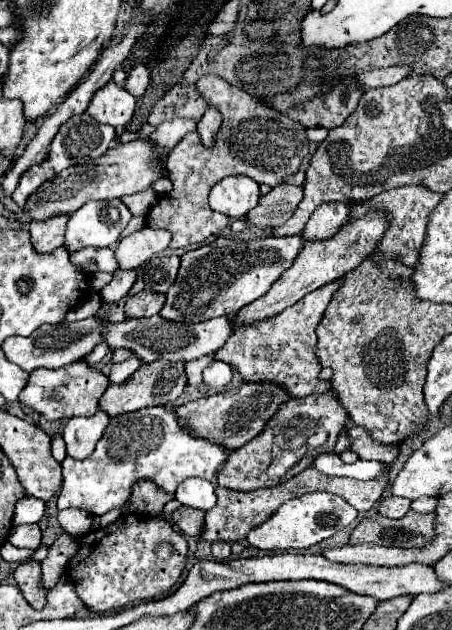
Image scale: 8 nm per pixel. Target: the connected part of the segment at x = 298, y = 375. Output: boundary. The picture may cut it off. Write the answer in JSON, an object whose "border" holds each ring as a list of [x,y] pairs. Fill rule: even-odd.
{"border":[[[332,281],[320,287],[318,291],[304,295],[298,303],[266,321],[238,325],[224,343],[224,347],[220,347],[214,353],[214,357],[236,367],[236,371],[242,375],[244,381],[276,383],[284,391],[288,391],[290,397],[306,397],[310,393],[330,389],[328,381],[318,379],[322,367],[314,355],[314,349],[316,349],[316,325],[320,323],[322,313],[328,307],[338,287],[340,287],[338,281]]]}

